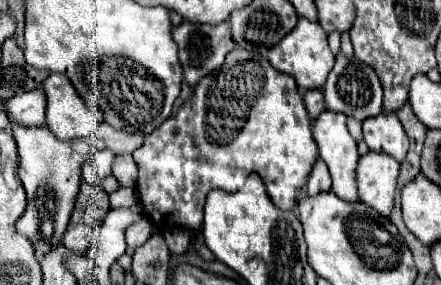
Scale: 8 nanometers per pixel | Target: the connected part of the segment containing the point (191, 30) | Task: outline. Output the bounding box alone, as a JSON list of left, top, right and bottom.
[173,20,233,90]

